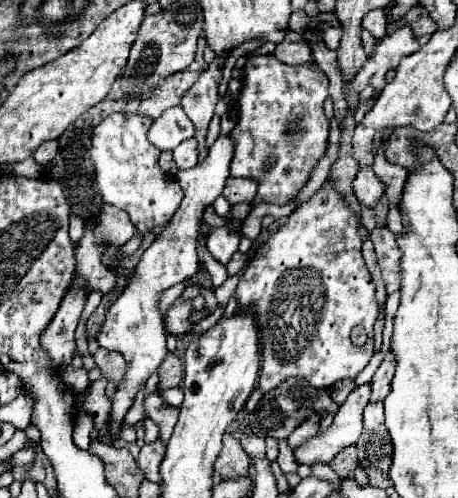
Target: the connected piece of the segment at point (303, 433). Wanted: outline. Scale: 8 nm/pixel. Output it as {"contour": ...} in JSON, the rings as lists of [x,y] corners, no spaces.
{"contour":[[[312,414],[312,418],[306,418],[306,422],[302,422],[302,424],[288,436],[290,448],[296,448],[296,446],[300,446],[302,442],[306,442],[308,438],[316,436],[318,426],[320,426],[320,414]]]}

